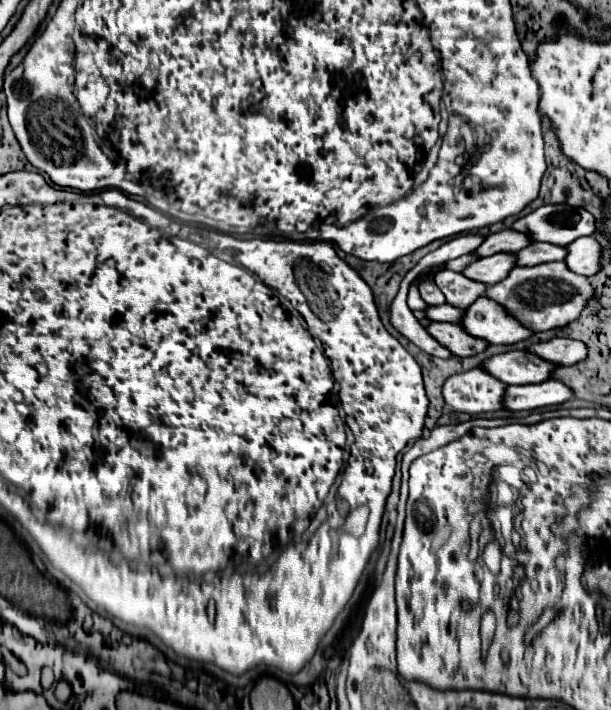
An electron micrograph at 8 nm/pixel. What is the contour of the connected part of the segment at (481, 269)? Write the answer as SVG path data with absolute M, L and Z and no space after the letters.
M499 253L491 257L477 259L469 263L461 273L471 281L481 281L483 285L495 285L515 267L515 255L513 253Z

